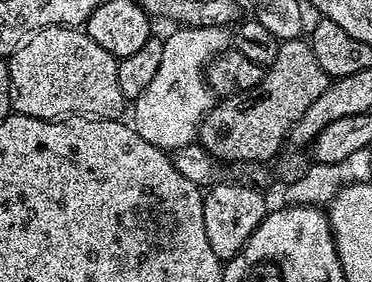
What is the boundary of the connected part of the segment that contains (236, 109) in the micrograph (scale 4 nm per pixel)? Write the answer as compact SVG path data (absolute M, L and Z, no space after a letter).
M309 40L283 41L278 46L273 65L263 72L262 81L255 89L221 98L210 106L198 129L197 144L208 150L219 163L273 162L279 156L278 148L282 141L284 145L300 115L304 115L304 111L308 111L308 107L312 107L312 103L324 95L331 80L324 67L316 63Z

